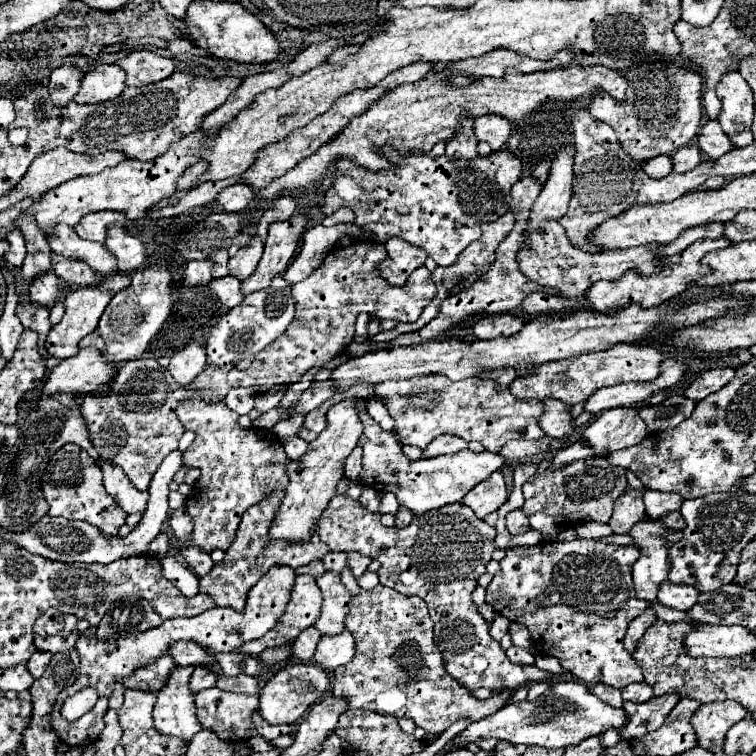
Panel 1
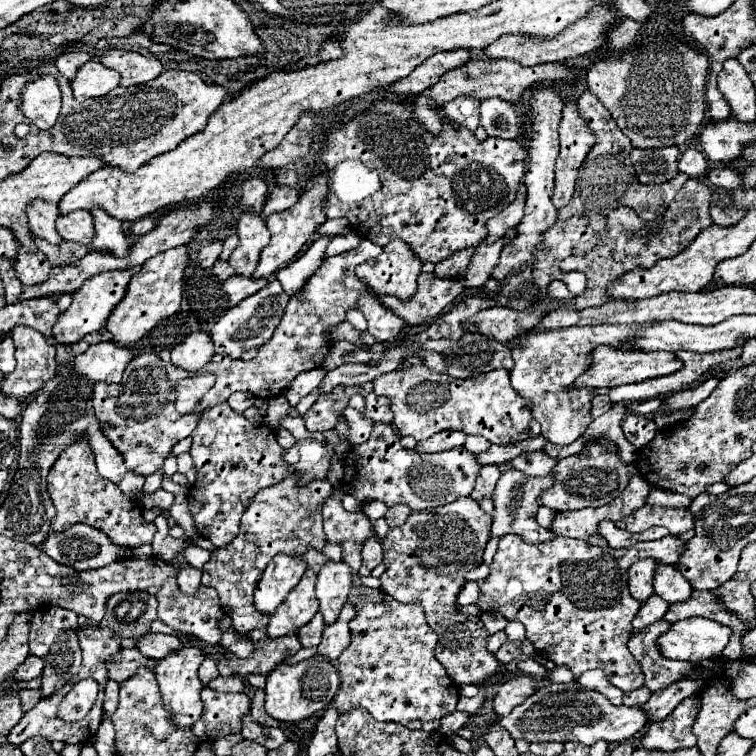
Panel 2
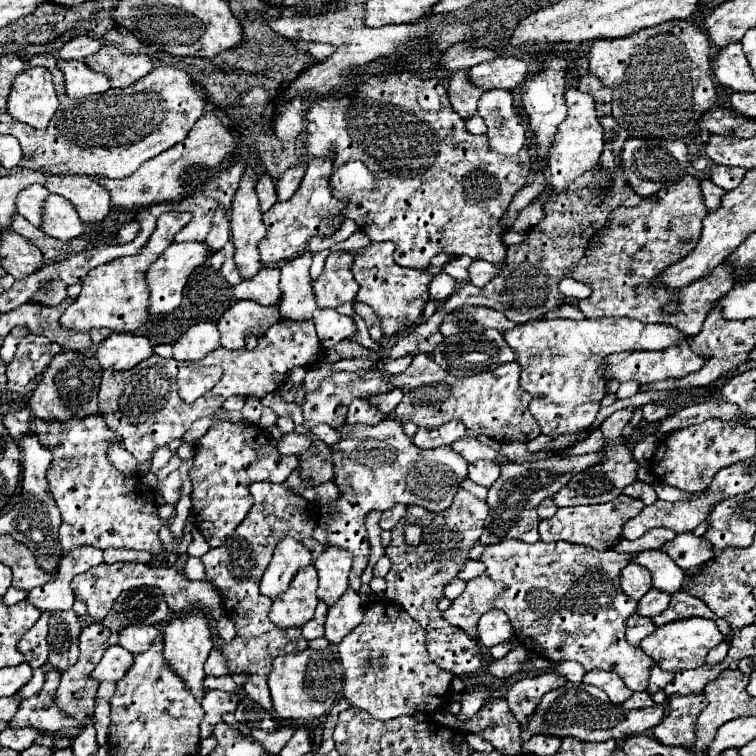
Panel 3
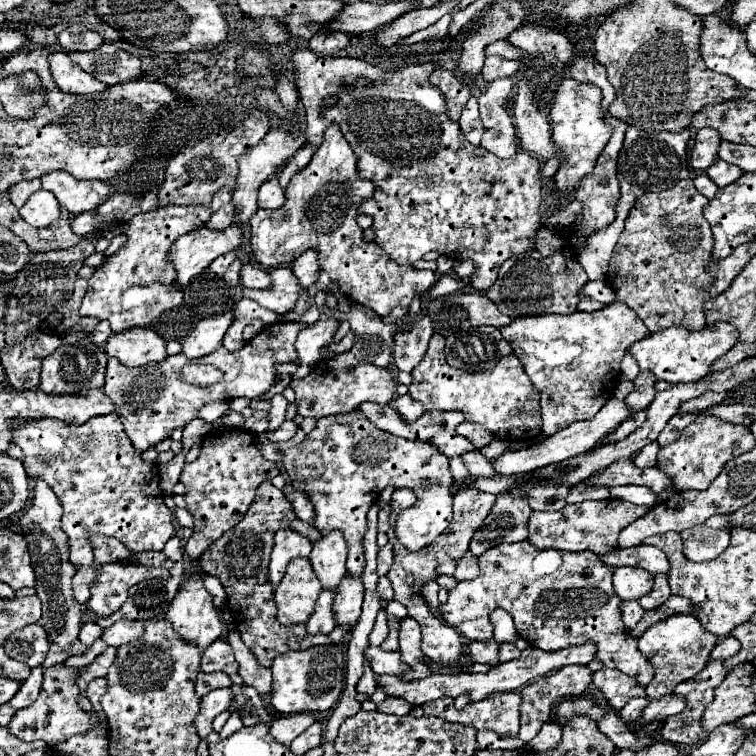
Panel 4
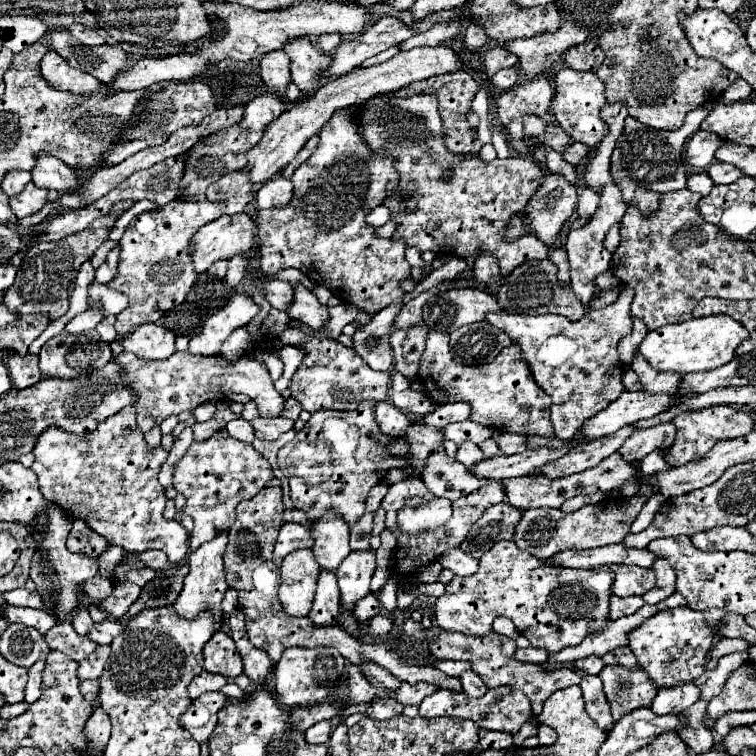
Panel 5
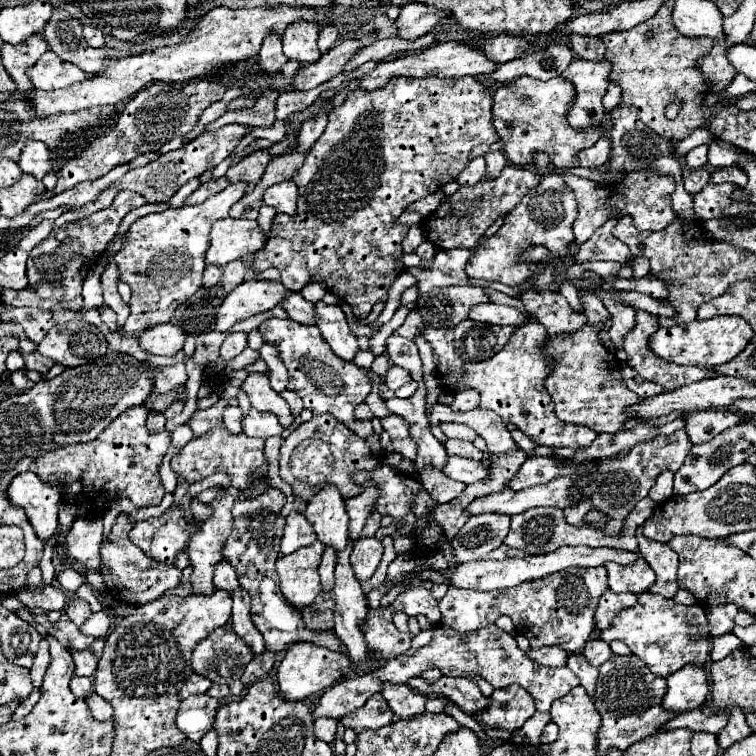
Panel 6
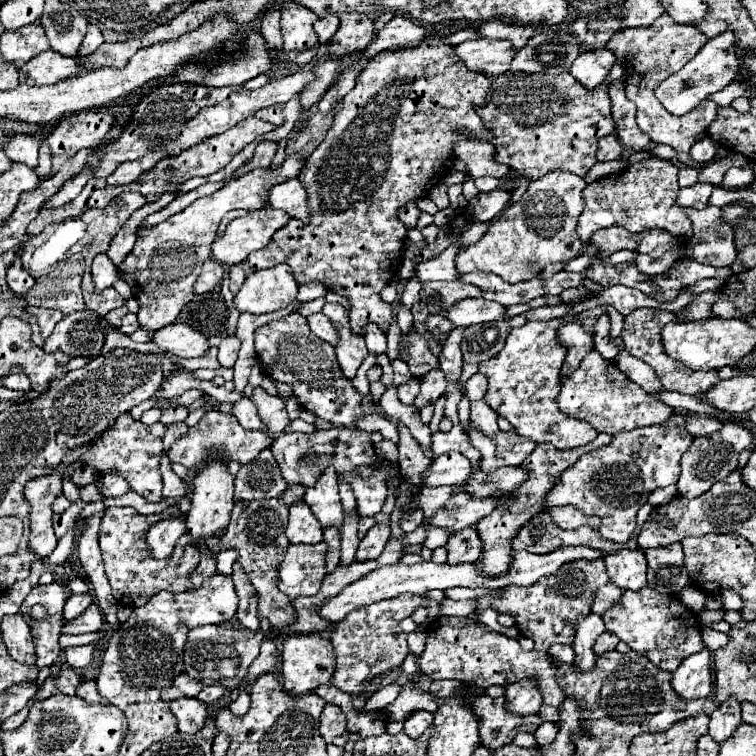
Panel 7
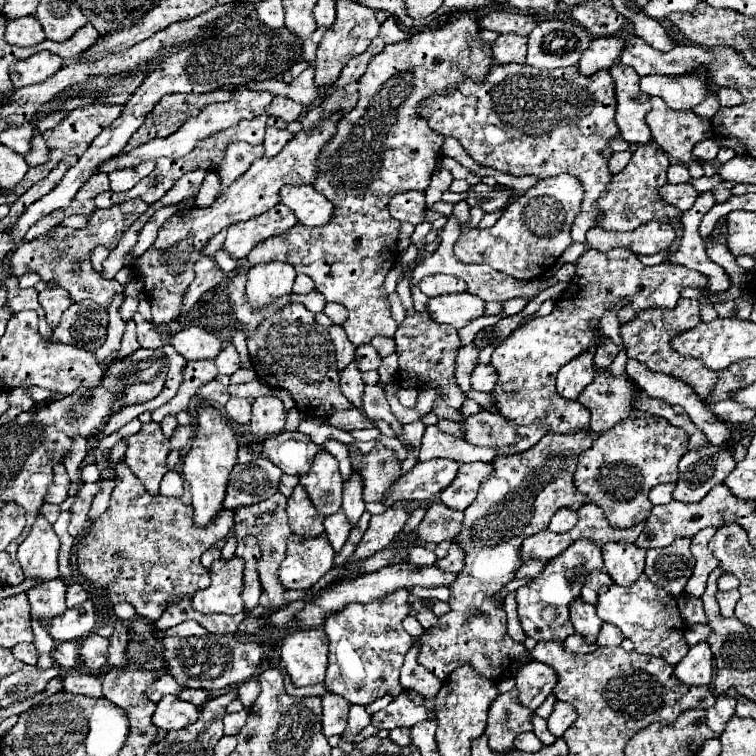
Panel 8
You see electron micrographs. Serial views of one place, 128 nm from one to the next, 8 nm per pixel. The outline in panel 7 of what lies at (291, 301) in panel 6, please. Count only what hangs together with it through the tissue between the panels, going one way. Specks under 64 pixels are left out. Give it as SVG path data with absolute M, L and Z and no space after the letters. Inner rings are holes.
M322 312L308 316L308 324L310 324L310 330L312 330L318 338L326 340L326 342L332 344L332 346L338 344L338 332L336 332L336 328L332 326L332 322L330 322Z

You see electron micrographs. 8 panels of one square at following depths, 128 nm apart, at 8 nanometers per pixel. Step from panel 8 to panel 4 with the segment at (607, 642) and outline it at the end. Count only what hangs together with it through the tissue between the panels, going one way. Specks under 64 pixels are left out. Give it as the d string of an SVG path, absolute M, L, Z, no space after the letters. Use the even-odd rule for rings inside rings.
M572 664L572 666L564 666L562 670L554 672L554 674L548 674L548 676L542 676L538 678L538 682L532 682L528 686L522 688L522 724L520 724L520 732L518 732L518 738L522 742L530 742L542 728L544 722L550 720L550 706L552 702L558 698L558 696L564 696L564 694L582 694L582 690L592 682L592 670L588 666L580 666L580 664Z

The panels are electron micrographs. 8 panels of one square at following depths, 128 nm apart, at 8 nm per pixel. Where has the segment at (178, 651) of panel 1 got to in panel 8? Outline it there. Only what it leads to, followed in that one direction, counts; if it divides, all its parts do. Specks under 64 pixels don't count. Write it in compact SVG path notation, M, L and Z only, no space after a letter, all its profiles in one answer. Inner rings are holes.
M86 600L82 606L64 610L60 616L52 618L46 626L54 640L72 642L76 638L88 636L94 630L94 624L96 624L94 604L90 600Z

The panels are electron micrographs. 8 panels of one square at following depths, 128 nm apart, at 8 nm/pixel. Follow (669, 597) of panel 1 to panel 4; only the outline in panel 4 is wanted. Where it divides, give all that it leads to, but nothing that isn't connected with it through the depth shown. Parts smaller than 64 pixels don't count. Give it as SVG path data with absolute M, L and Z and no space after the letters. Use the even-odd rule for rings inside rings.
M634 546L634 548L616 548L608 554L602 556L602 562L618 568L618 566L636 566L636 568L644 568L650 574L666 574L670 570L670 562L668 558L662 554L662 550L654 548L654 546Z

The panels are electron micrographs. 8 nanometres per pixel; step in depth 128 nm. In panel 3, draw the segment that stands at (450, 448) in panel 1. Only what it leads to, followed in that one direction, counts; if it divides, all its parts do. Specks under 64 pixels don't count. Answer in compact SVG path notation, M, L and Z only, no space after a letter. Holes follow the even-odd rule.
M450 420L444 426L418 428L416 434L412 436L412 442L418 448L438 448L450 446L450 442L456 442L462 436L466 436L466 426L460 420Z

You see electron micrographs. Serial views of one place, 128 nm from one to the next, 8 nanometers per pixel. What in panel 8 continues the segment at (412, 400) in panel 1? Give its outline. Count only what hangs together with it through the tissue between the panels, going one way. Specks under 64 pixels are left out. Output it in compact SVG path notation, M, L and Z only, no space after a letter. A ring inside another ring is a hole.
M614 248L606 254L588 250L576 260L574 266L574 278L564 294L556 300L554 310L548 316L534 318L532 322L514 330L492 354L492 366L498 370L498 386L494 388L498 410L518 426L540 420L550 424L550 432L560 434L572 434L582 426L588 428L588 408L564 400L554 386L556 374L566 362L588 352L592 346L602 346L606 342L606 336L600 330L602 314L606 310L614 310L622 326L648 308L672 310L686 286L704 290L708 282L696 270L688 270L684 266L674 266L668 262L644 266L638 256L626 248ZM620 300L628 300L628 304L622 306Z

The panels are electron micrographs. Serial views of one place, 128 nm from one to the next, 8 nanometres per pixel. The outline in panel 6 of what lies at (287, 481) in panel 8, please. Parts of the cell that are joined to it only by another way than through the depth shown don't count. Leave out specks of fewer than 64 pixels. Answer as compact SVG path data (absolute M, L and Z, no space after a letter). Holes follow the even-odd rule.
M294 495L287 497L286 503L284 504L280 515L284 518L290 515L290 512L298 512L303 514L306 509L307 502L300 498L295 498Z

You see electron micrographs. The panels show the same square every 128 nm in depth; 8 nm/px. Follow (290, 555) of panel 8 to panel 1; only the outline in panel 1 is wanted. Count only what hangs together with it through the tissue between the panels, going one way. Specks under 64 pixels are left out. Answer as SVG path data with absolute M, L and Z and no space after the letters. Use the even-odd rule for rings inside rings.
M310 574L296 576L294 588L292 588L292 598L278 620L278 624L264 634L258 640L250 640L240 646L240 652L248 656L258 656L266 648L274 648L280 644L286 644L290 640L296 640L302 630L312 626L318 620L320 614L320 604L322 604L322 594L318 590L316 578Z

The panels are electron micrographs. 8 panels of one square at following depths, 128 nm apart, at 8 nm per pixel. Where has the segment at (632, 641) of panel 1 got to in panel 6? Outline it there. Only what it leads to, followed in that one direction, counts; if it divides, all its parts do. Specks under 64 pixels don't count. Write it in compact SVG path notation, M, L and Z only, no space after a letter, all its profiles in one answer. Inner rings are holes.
M638 528L638 542L640 542L640 556L656 572L656 582L650 586L648 592L662 594L664 598L672 598L680 588L676 582L678 554L668 544L650 542L648 538L644 538L640 528Z

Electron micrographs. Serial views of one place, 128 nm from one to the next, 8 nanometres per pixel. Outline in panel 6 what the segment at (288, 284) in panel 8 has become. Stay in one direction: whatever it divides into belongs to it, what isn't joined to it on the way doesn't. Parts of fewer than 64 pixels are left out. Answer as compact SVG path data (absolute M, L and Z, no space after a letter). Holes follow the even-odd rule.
M258 276L248 278L224 298L216 318L216 330L226 332L242 318L280 306L286 294L288 290L280 280L266 280Z

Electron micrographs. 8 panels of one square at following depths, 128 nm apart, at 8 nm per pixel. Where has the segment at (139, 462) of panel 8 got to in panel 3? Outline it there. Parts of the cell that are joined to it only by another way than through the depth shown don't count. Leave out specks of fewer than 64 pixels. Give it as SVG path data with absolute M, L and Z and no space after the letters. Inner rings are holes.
M26 408L22 412L6 414L2 424L16 442L30 432L38 434L38 440L52 450L48 484L62 514L60 544L66 554L78 546L94 546L100 550L136 548L154 556L162 552L162 540L158 532L166 520L158 516L154 492L144 484L140 474L126 476L108 462L110 444L122 444L122 438L106 426L100 412L86 418L70 418L66 422L46 422L36 418Z

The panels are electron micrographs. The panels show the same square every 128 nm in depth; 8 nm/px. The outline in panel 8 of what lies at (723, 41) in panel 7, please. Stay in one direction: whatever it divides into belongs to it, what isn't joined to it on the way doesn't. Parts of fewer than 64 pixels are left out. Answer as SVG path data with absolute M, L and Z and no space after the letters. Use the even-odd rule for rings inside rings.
M700 68L694 74L672 76L646 76L640 80L642 92L662 98L674 110L690 110L700 104L708 94L706 72Z

